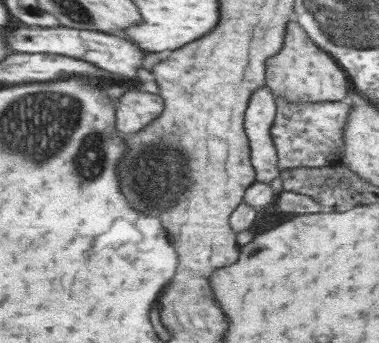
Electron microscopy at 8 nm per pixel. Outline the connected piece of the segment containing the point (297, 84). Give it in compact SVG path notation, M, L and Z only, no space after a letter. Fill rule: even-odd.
M293 19L287 25L286 41L282 50L268 62L266 86L277 99L283 97L291 103L310 105L319 102L343 101L345 72L335 65L331 57L311 39L303 25Z

